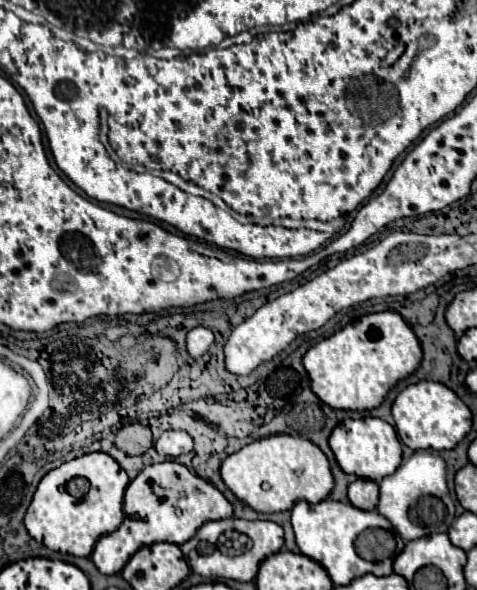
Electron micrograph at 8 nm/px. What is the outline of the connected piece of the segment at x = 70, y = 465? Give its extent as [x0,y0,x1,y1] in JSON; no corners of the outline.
[24,452,130,556]

